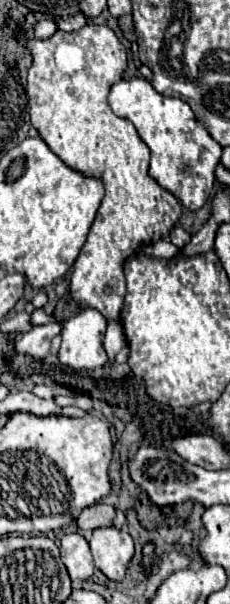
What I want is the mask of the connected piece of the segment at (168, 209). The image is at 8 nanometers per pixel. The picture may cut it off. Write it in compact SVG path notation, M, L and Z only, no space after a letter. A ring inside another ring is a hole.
M88 22L80 32L56 32L48 40L28 40L26 48L32 52L32 66L28 69L26 95L30 102L30 118L42 140L50 146L50 150L72 170L100 178L104 184L104 198L98 208L96 220L88 232L88 240L80 250L80 256L74 262L70 276L70 296L72 300L84 308L96 308L108 322L120 322L122 318L122 300L124 300L124 264L128 258L136 256L142 246L156 242L170 234L174 224L180 220L182 208L174 194L164 190L154 178L148 174L150 152L148 146L140 140L136 128L118 118L110 104L108 92L110 86L122 78L126 70L126 50L116 38L116 34L108 26L96 26Z

